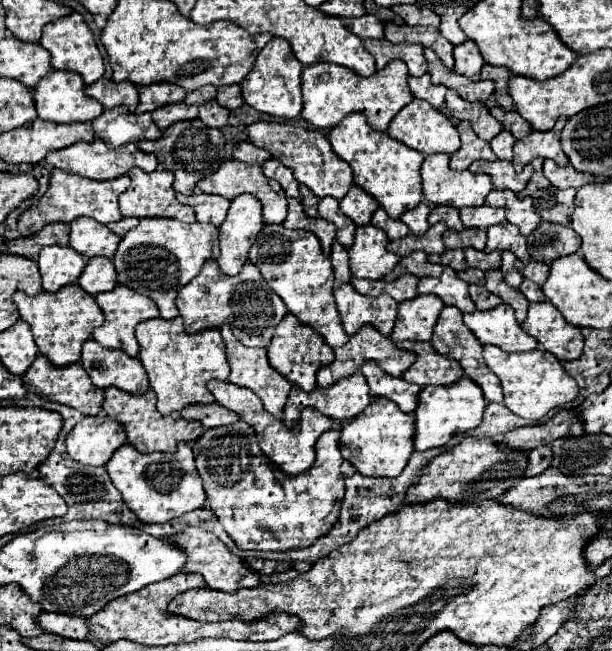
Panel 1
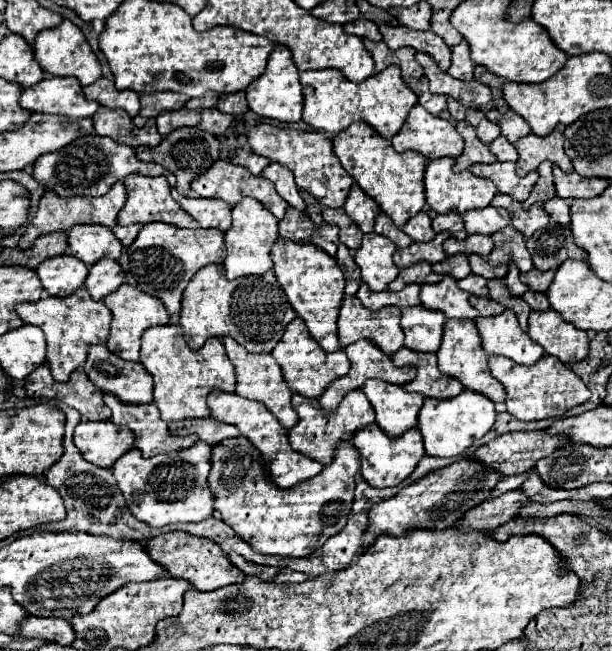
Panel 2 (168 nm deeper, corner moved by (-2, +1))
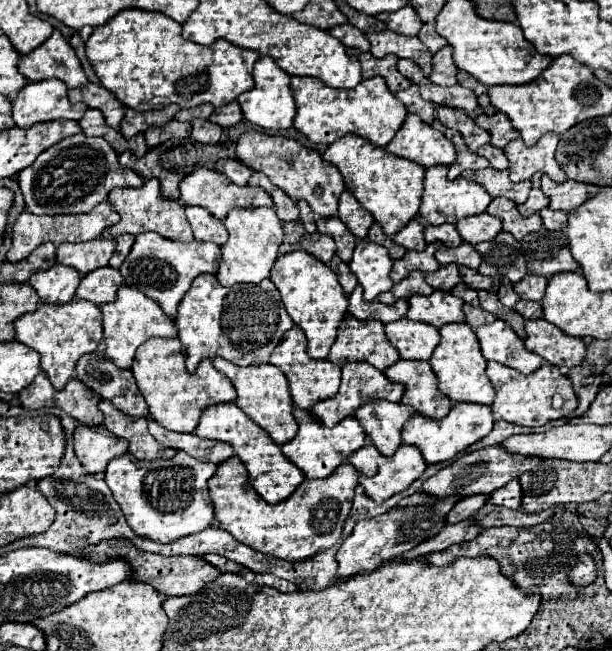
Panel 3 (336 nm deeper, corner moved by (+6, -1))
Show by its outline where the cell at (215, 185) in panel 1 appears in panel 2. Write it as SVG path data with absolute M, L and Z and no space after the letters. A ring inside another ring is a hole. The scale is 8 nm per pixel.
M215 161L213 163L213 169L205 171L201 177L197 177L193 183L191 183L193 191L201 197L217 197L217 199L223 199L225 203L229 205L237 205L243 197L253 197L257 201L261 201L267 209L271 209L271 213L281 219L287 205L285 205L285 199L273 189L273 183L271 181L265 181L265 177L253 177L249 173L249 169L241 169L241 165L233 165L233 163L227 163L227 161Z

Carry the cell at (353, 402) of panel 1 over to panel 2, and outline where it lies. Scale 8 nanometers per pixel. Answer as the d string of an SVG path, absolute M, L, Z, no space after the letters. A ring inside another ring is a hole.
M353 389L349 391L339 409L335 409L333 413L329 411L315 411L315 401L309 401L309 397L301 397L299 393L293 393L293 409L299 413L299 421L295 427L289 429L289 443L293 449L297 449L299 453L327 465L333 459L333 451L337 447L339 441L351 441L353 433L369 423L375 421L375 413L373 407L369 405L369 399L365 397L365 393L361 393L361 389Z

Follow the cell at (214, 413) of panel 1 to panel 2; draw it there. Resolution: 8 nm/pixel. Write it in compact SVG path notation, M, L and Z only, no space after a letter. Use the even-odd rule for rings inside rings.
M213 417L205 419L185 419L185 421L175 421L169 423L171 433L175 435L199 435L209 445L217 445L227 437L239 437L239 429L235 425L225 425L221 421L213 421Z

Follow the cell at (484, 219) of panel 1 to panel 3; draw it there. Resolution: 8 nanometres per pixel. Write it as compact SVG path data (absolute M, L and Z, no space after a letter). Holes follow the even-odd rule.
M479 213L475 217L461 219L457 223L457 231L463 237L463 241L475 245L475 243L493 239L501 231L501 219L489 213Z

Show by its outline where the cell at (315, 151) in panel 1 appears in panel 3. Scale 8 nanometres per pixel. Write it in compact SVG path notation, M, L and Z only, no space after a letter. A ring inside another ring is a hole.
M247 131L237 141L237 159L251 167L253 171L261 171L269 177L269 181L279 187L293 201L305 199L315 215L319 217L335 217L339 195L345 191L343 177L337 167L327 165L323 157L315 149L303 147L295 139L273 137L259 131Z

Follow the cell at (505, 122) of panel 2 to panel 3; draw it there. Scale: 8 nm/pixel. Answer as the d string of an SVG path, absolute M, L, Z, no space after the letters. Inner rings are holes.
M497 111L493 115L479 115L475 119L475 123L491 135L489 143L493 147L499 147L499 149L503 149L509 141L513 141L513 139L519 137L519 131L511 125L511 121L507 119L507 115L501 113L501 111Z

